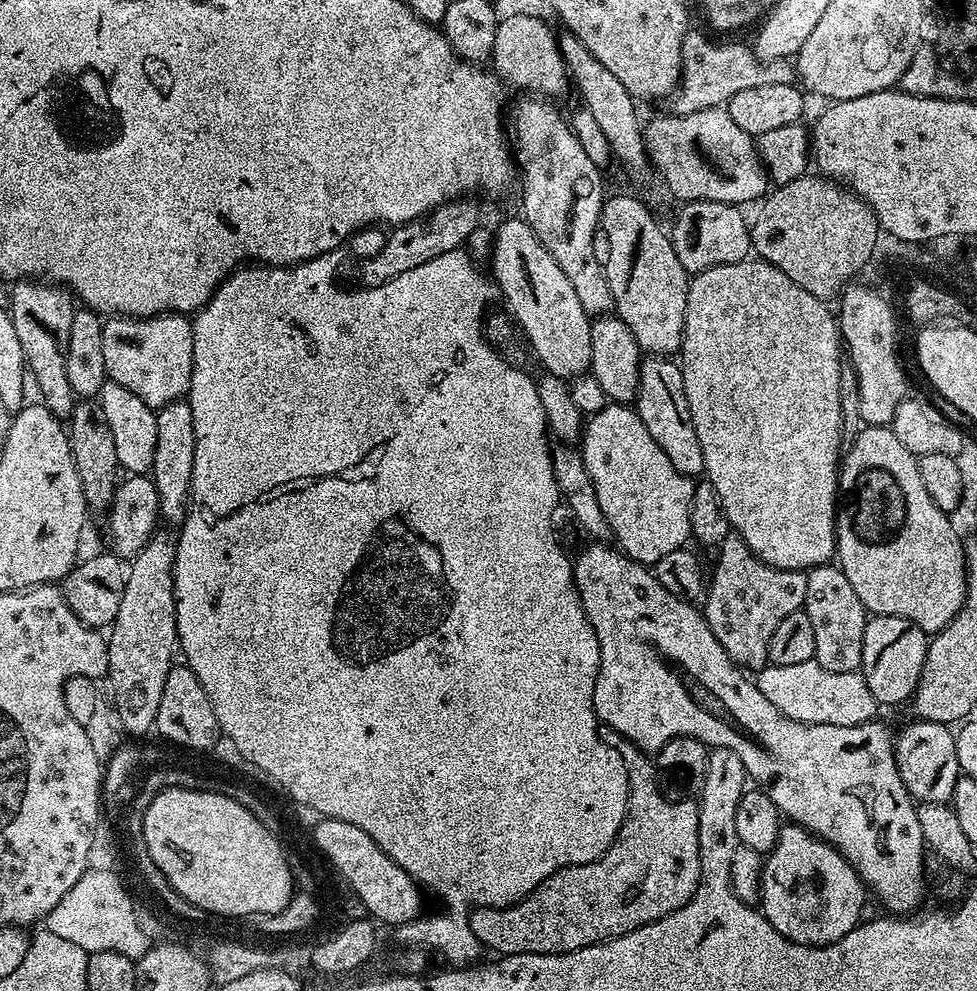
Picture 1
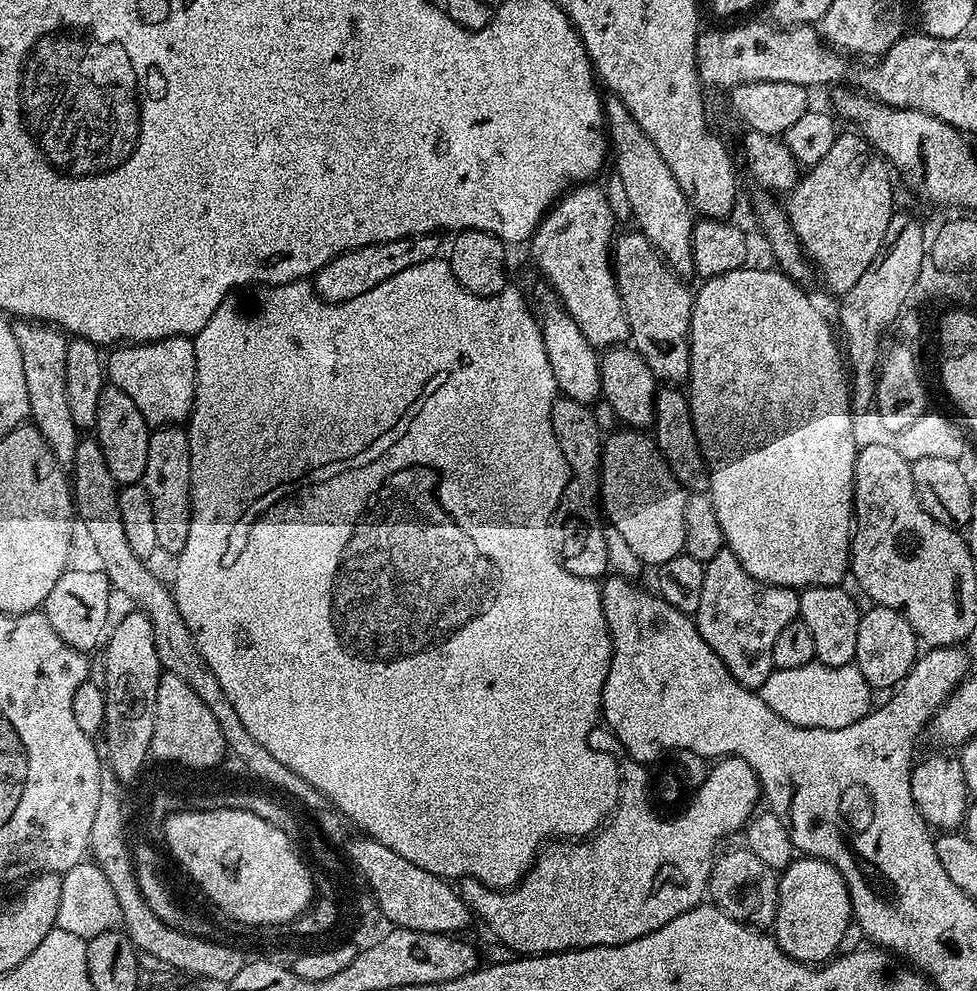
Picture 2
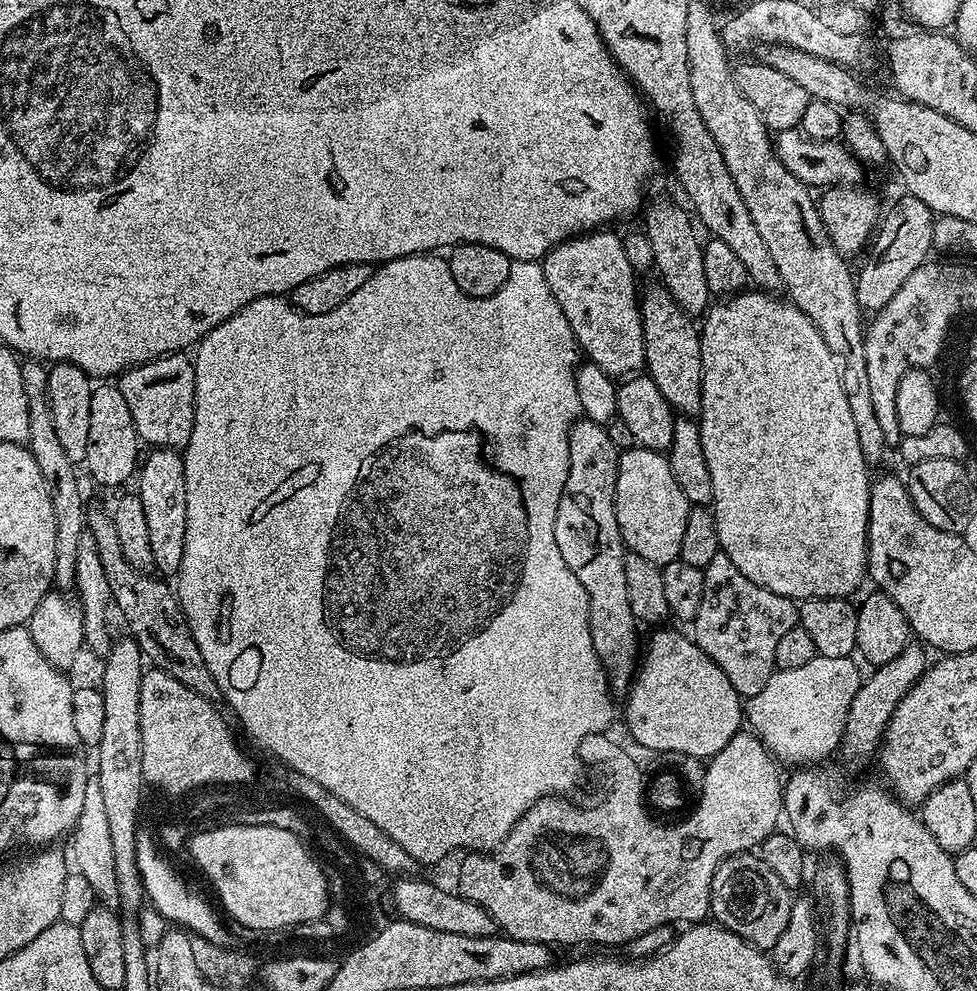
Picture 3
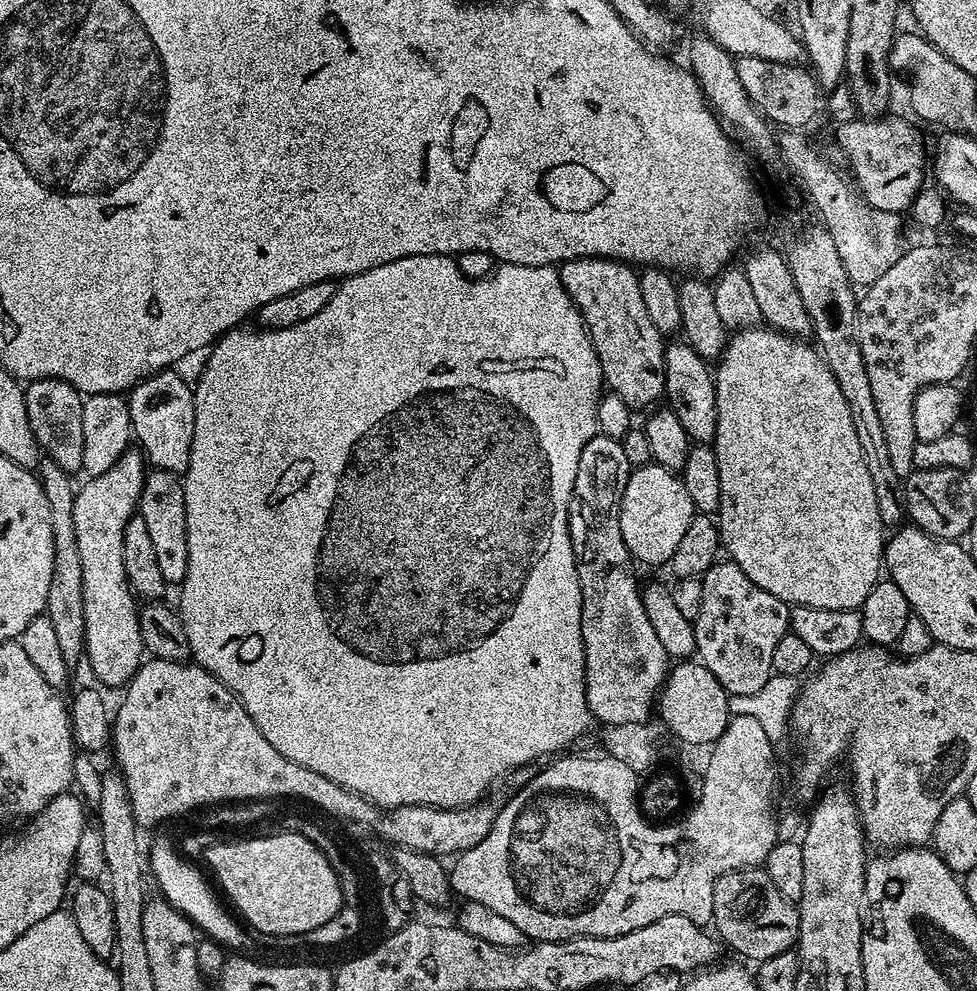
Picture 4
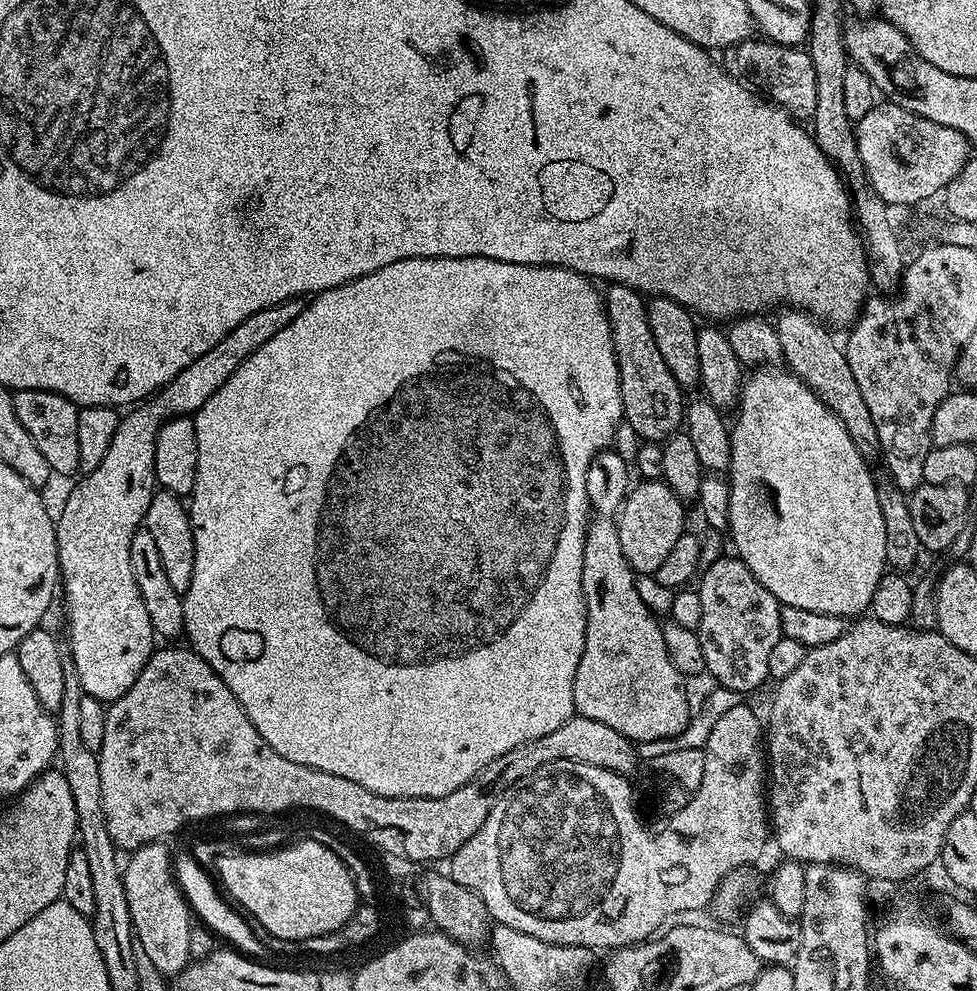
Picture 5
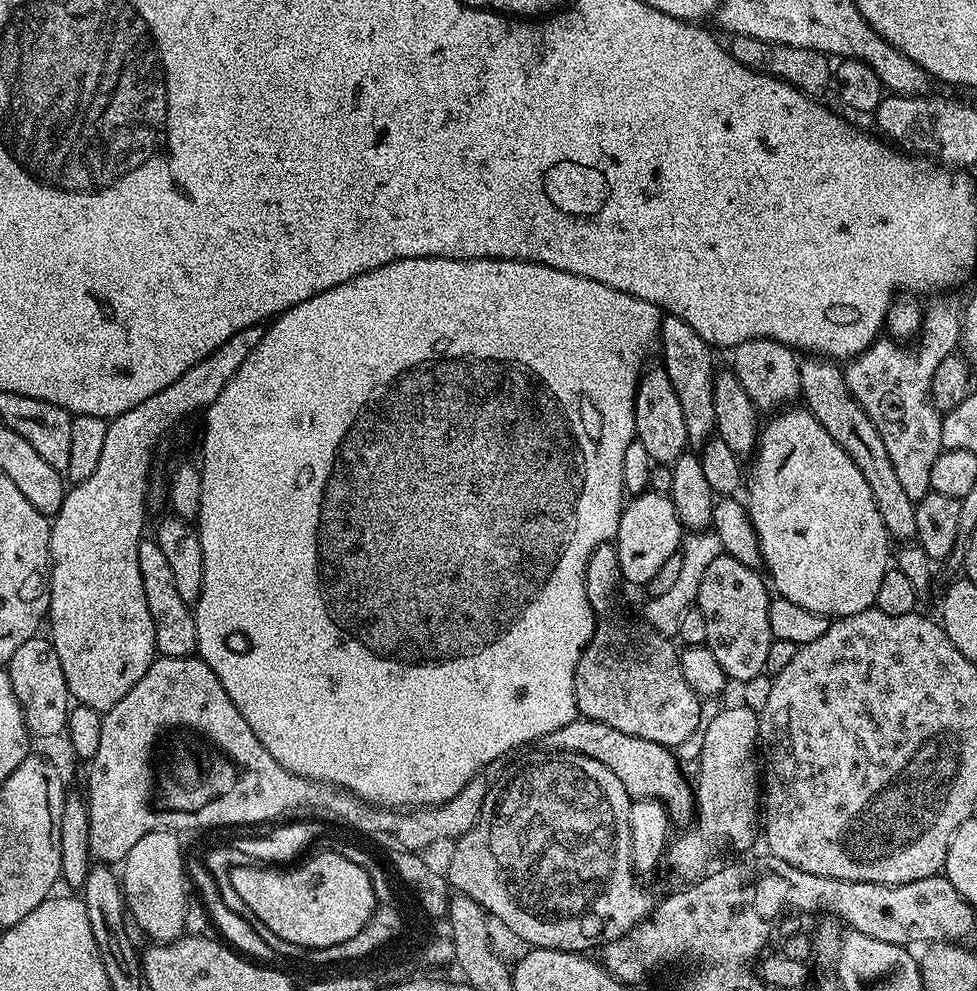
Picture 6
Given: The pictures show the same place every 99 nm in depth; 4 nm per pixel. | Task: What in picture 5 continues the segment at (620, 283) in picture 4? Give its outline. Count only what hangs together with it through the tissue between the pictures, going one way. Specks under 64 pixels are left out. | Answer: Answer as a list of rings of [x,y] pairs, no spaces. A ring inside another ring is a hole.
[[[612,284],[609,289],[609,292],[603,293],[604,308],[608,311],[608,321],[612,324],[624,420],[634,426],[641,441],[663,442],[683,425],[685,393],[662,360],[661,351],[655,346],[654,336],[647,322],[645,297],[632,288],[627,288],[625,284]]]

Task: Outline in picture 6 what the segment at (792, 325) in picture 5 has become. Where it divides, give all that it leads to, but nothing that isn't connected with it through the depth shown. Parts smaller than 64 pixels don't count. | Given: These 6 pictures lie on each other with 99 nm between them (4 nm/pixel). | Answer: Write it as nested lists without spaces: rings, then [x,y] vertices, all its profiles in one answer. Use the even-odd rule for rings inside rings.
[[[804,358],[800,360],[800,394],[807,411],[850,454],[854,466],[862,470],[862,478],[866,478],[866,486],[874,494],[874,502],[878,506],[878,514],[882,514],[882,522],[886,526],[889,537],[896,542],[912,542],[916,540],[916,501],[902,490],[902,482],[894,471],[894,462],[890,462],[890,453],[886,450],[886,442],[882,442],[882,434],[878,434],[878,426],[870,422],[870,414],[852,396],[846,384],[844,368],[828,358]]]

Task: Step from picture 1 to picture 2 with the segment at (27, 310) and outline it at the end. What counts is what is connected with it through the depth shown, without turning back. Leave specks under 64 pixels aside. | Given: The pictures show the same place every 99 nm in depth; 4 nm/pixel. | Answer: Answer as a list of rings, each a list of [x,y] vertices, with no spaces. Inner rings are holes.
[[[17,319],[12,324],[14,338],[18,338],[18,350],[22,350],[22,370],[26,373],[26,394],[30,398],[28,411],[31,423],[42,434],[46,446],[62,466],[74,462],[74,450],[82,436],[74,418],[70,418],[66,402],[66,350],[69,337],[61,329],[43,322]]]

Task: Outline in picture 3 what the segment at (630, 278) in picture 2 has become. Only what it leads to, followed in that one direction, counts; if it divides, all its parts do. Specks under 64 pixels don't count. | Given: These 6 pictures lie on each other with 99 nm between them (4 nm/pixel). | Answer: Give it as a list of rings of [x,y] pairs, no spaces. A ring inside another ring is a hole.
[[[662,286],[643,289],[640,301],[642,334],[644,335],[644,368],[646,375],[662,390],[662,398],[673,412],[684,418],[697,415],[702,406],[702,350],[697,321],[683,312],[672,295]]]

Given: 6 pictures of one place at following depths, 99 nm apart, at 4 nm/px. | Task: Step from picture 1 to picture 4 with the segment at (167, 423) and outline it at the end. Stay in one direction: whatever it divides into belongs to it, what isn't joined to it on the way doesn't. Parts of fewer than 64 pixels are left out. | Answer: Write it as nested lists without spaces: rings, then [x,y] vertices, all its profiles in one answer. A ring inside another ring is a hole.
[[[161,468],[149,471],[144,478],[138,515],[142,518],[142,522],[146,522],[146,530],[150,534],[154,555],[165,585],[183,585],[190,550],[186,538],[186,498],[181,477],[177,473],[167,472]]]

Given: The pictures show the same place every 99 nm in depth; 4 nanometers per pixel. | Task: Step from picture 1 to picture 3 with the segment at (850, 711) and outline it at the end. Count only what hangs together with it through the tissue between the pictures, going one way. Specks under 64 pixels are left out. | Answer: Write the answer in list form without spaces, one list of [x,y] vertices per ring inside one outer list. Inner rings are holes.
[[[816,656],[806,666],[773,672],[758,694],[747,697],[747,723],[781,765],[812,766],[839,749],[850,704],[862,683],[861,665],[854,661],[852,656]]]

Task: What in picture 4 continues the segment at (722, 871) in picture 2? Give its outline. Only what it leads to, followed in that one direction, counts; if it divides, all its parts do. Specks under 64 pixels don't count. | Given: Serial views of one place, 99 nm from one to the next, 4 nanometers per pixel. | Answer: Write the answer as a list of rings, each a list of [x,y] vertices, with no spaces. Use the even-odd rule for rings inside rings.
[[[763,867],[736,869],[723,875],[715,883],[712,918],[717,937],[740,954],[741,959],[752,960],[754,964],[791,951],[799,939],[799,909],[778,891]]]

